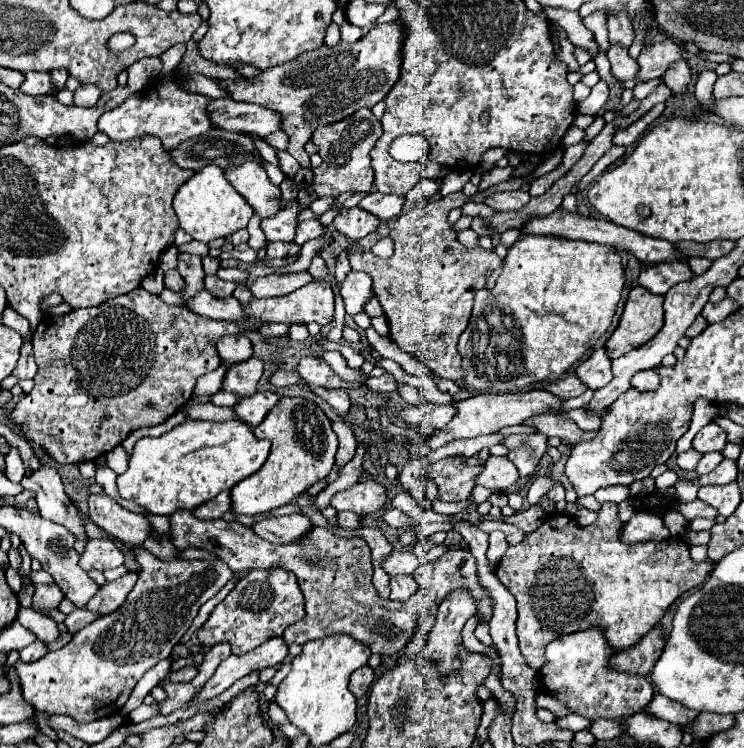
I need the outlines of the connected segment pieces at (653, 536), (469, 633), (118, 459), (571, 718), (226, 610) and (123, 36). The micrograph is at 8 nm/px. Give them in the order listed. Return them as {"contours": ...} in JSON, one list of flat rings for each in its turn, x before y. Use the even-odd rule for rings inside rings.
{"contours":[[[636,512,622,528,620,540,626,544,640,542,660,542,668,540,670,532,664,526,664,520,652,512]],[[472,616,468,622,466,622,466,626,464,626,464,632,462,632,462,638,464,638,464,648,468,650,468,652,478,652,478,654,486,654,488,650,478,642,478,638,474,636,474,628,476,628,476,620,474,620,476,616]],[[122,445,106,454,108,466,118,475,123,474,128,468,128,454]],[[568,714,566,718,560,718,560,720,556,720,556,726,558,726,558,728,568,728,568,730,574,730,574,732,578,732,578,730,590,730,592,722,590,722,590,720,584,720,584,716]],[[284,568,276,570,250,570,238,580,234,590,212,610,210,618,198,630,198,640,202,646,214,646,224,638,232,646,232,654,246,654,268,638,282,636,284,628,304,618,304,596,300,592,298,580,292,572],[262,604,266,610,262,610]],[[127,32,118,33,113,35,108,42,108,49,111,52,118,54,128,48,130,48,135,43,135,37]]]}

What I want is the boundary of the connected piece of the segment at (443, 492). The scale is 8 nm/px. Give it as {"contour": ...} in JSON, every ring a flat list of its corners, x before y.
{"contour":[[448,456,432,464,426,462,422,482,426,484,426,480,432,478,434,484,438,486,440,500,458,502,470,496,474,488,474,480,480,472,482,472,482,466,466,464,466,456]]}

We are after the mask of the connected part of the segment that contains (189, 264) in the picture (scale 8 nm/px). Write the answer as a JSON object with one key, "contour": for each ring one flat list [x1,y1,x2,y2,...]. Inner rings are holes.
{"contour":[[180,252,180,254,178,254,178,272,180,272,182,278,186,280,184,292,196,294,198,290,204,288,204,268,202,268,200,256]]}

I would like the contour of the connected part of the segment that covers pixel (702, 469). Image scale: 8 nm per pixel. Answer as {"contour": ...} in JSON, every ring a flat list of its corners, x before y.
{"contour":[[708,452,708,454,704,454,704,456,700,458,696,472,698,472,698,474,708,474,708,472,712,472,722,460,724,460,722,452]]}

